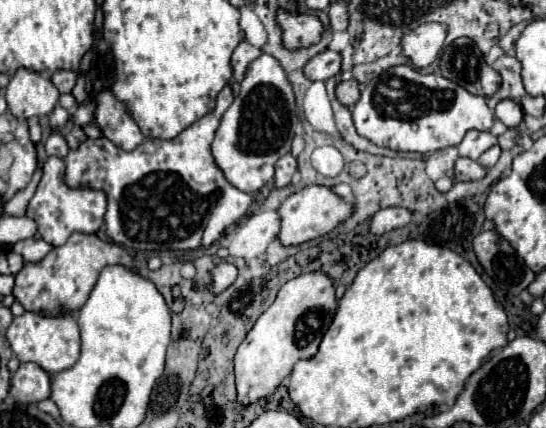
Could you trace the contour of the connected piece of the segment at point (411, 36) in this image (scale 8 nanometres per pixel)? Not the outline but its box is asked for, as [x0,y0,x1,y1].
[401,22,447,68]

